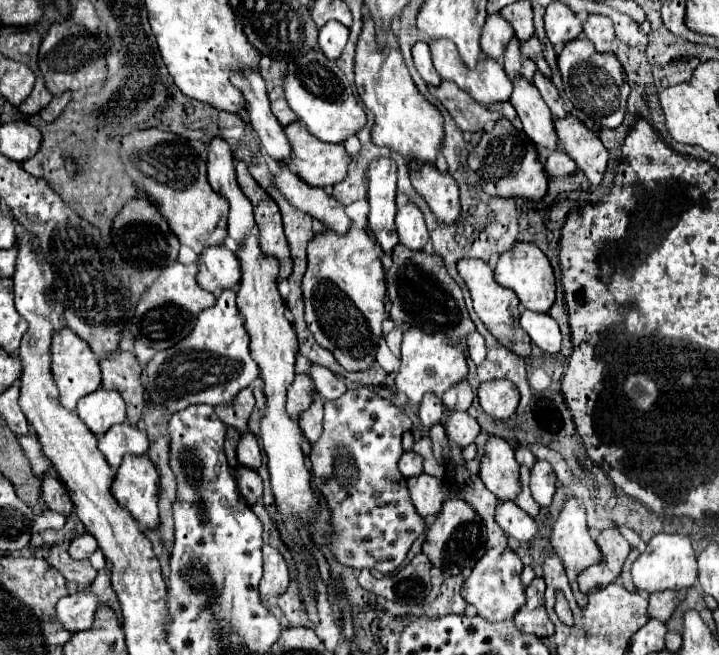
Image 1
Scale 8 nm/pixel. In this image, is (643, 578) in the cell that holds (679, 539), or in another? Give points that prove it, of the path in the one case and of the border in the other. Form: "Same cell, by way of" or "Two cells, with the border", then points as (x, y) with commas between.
Same cell, by way of (662, 560)

